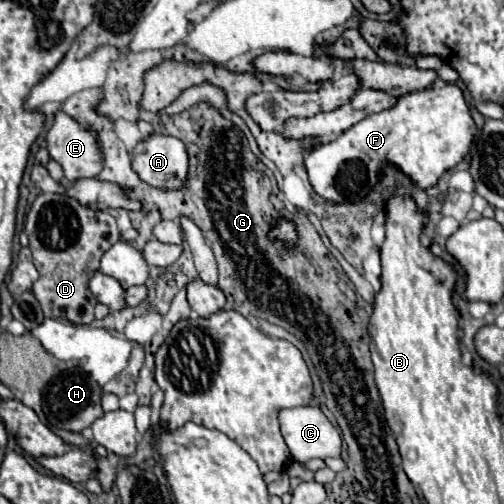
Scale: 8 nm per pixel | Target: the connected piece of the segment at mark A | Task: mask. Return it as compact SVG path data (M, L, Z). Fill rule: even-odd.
M152 133L142 139L130 153L132 169L138 177L162 189L178 189L188 173L188 153L180 139Z

